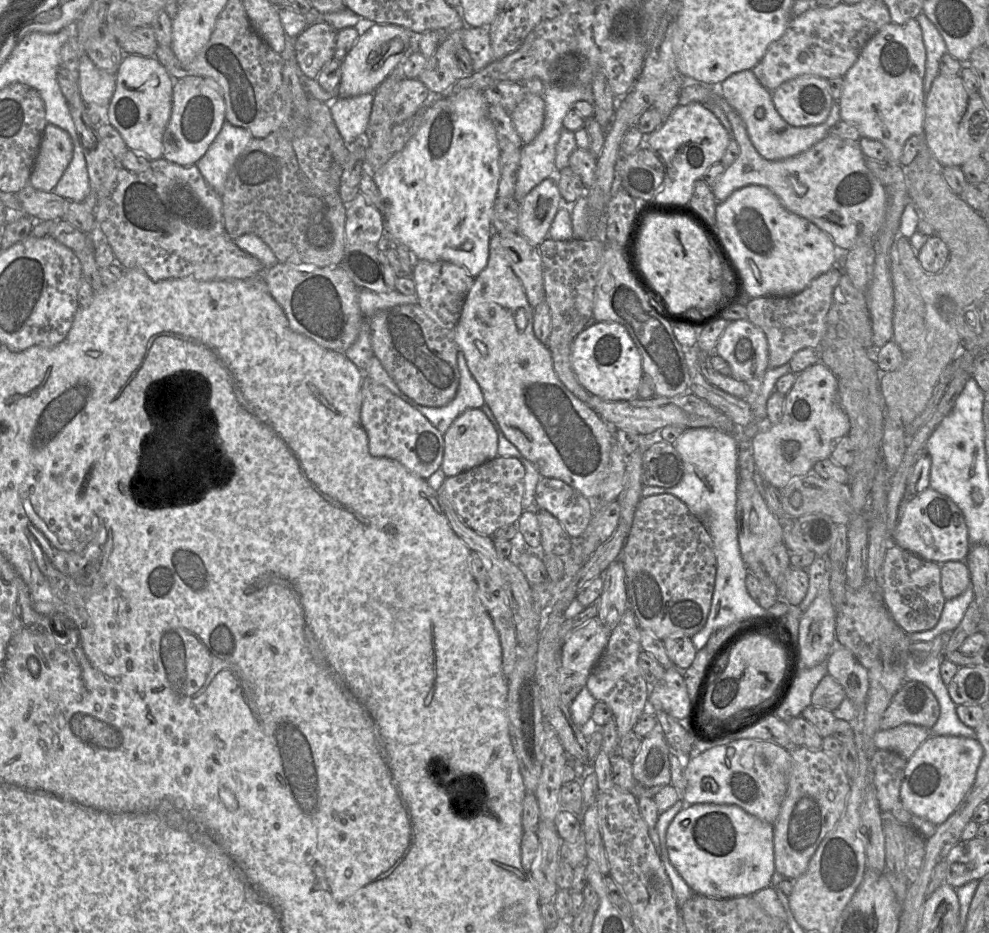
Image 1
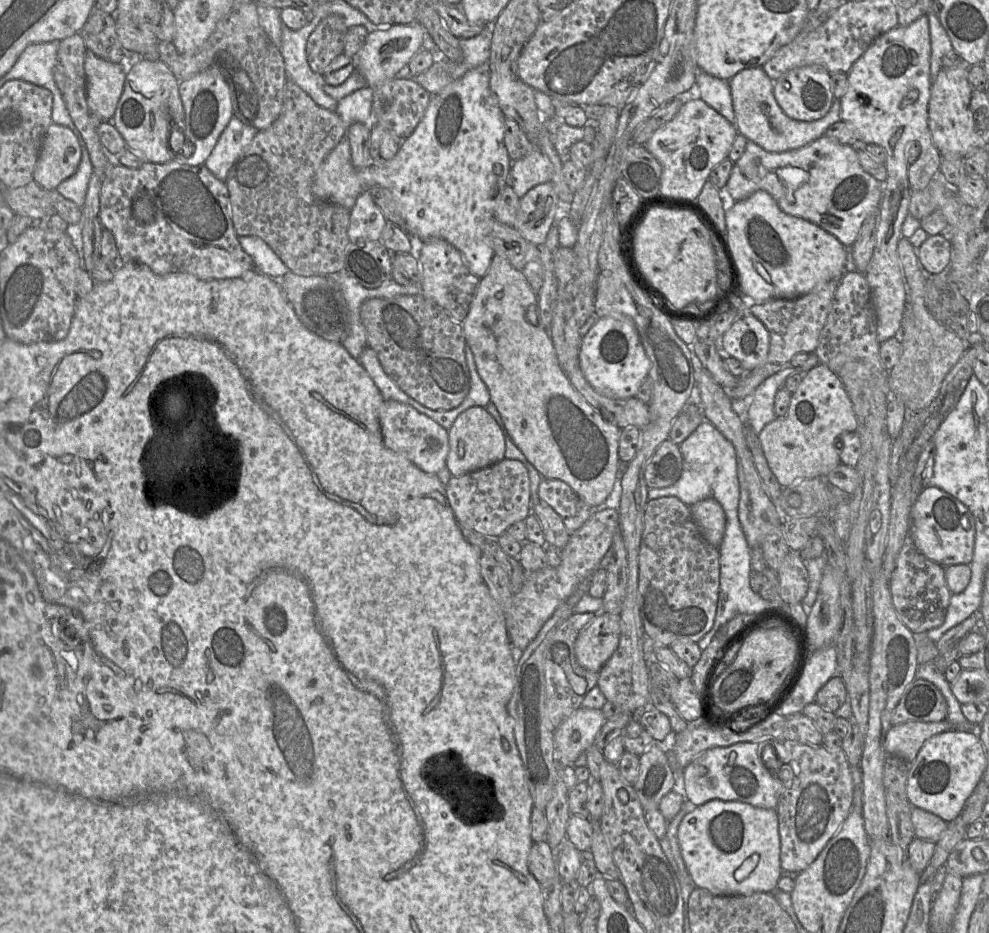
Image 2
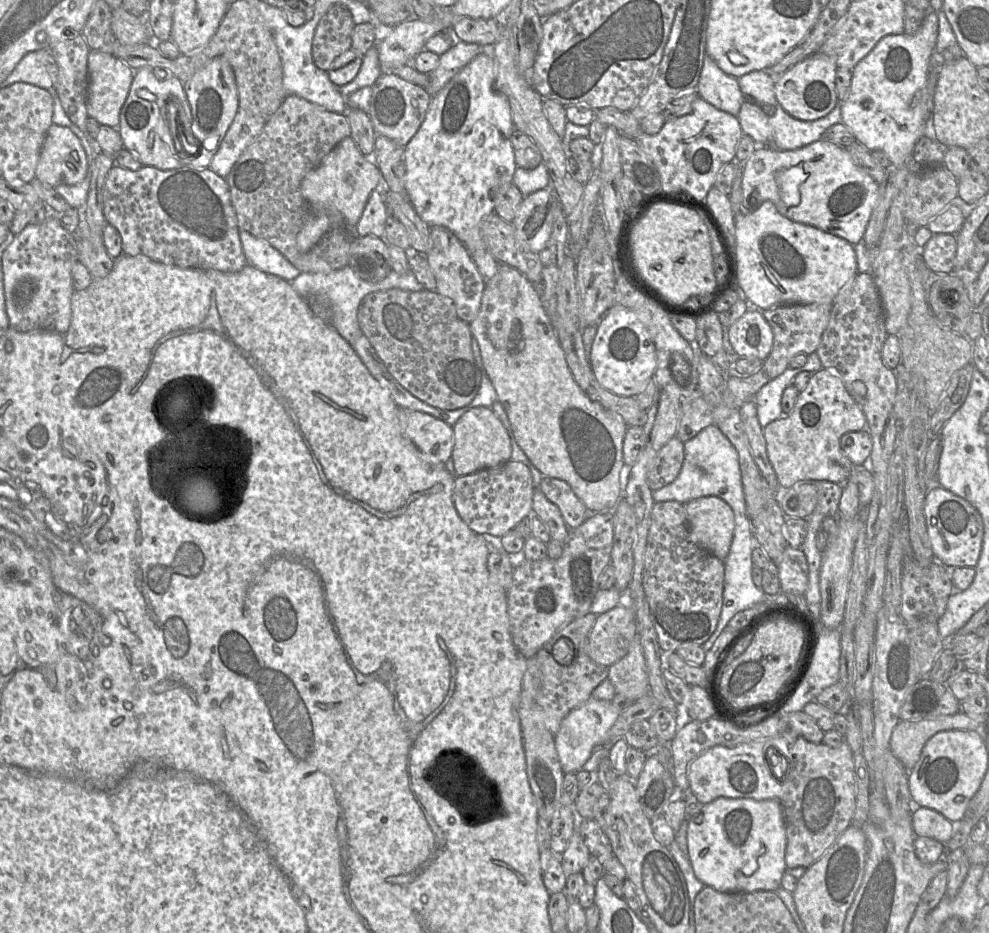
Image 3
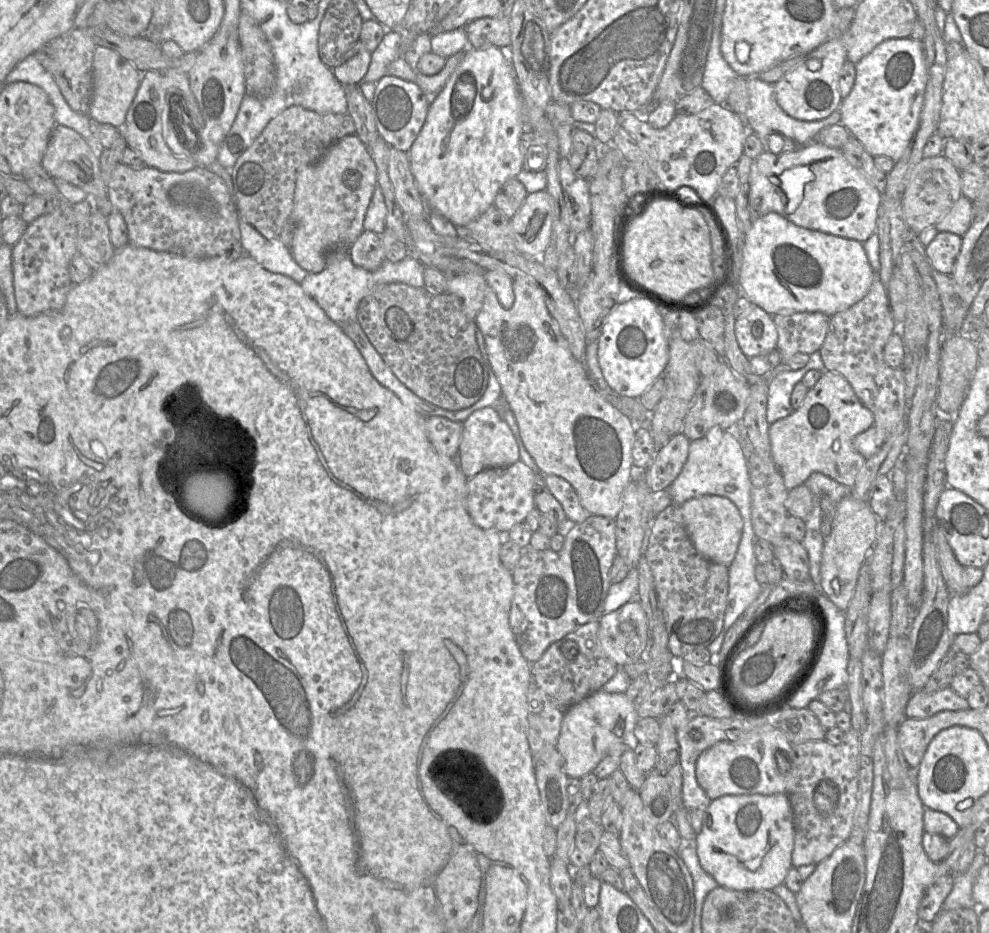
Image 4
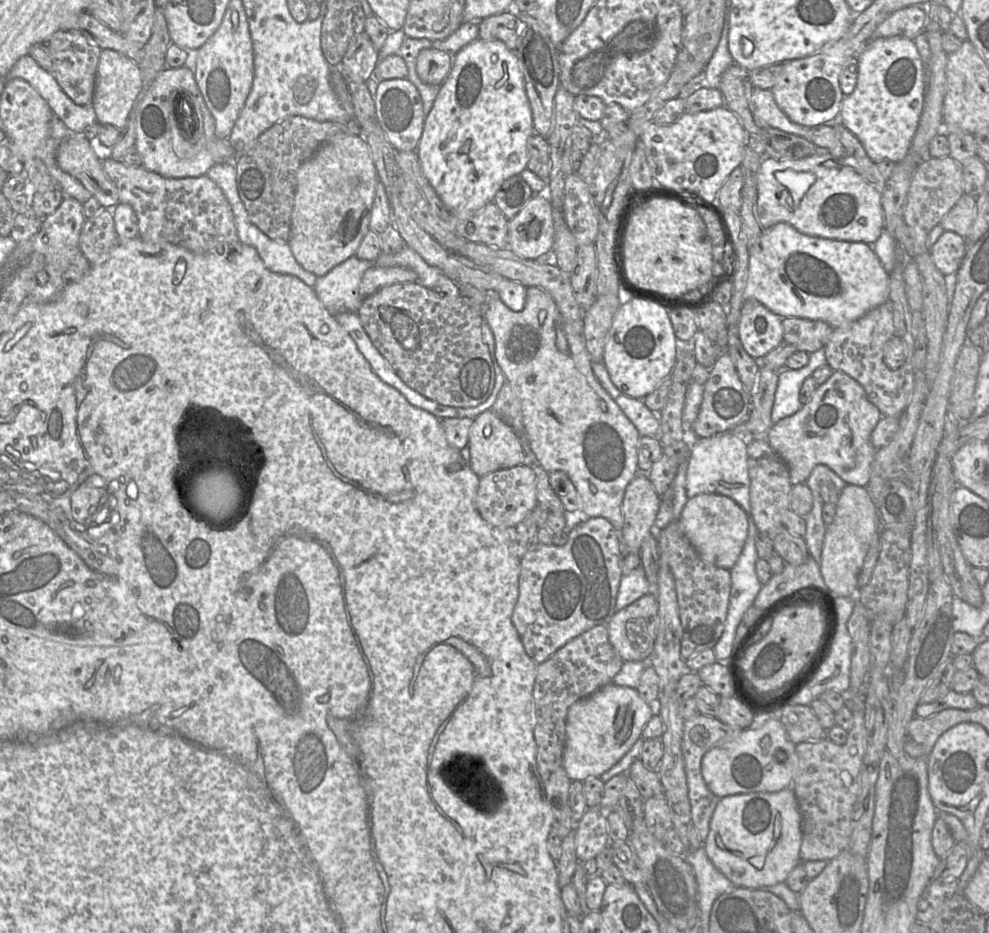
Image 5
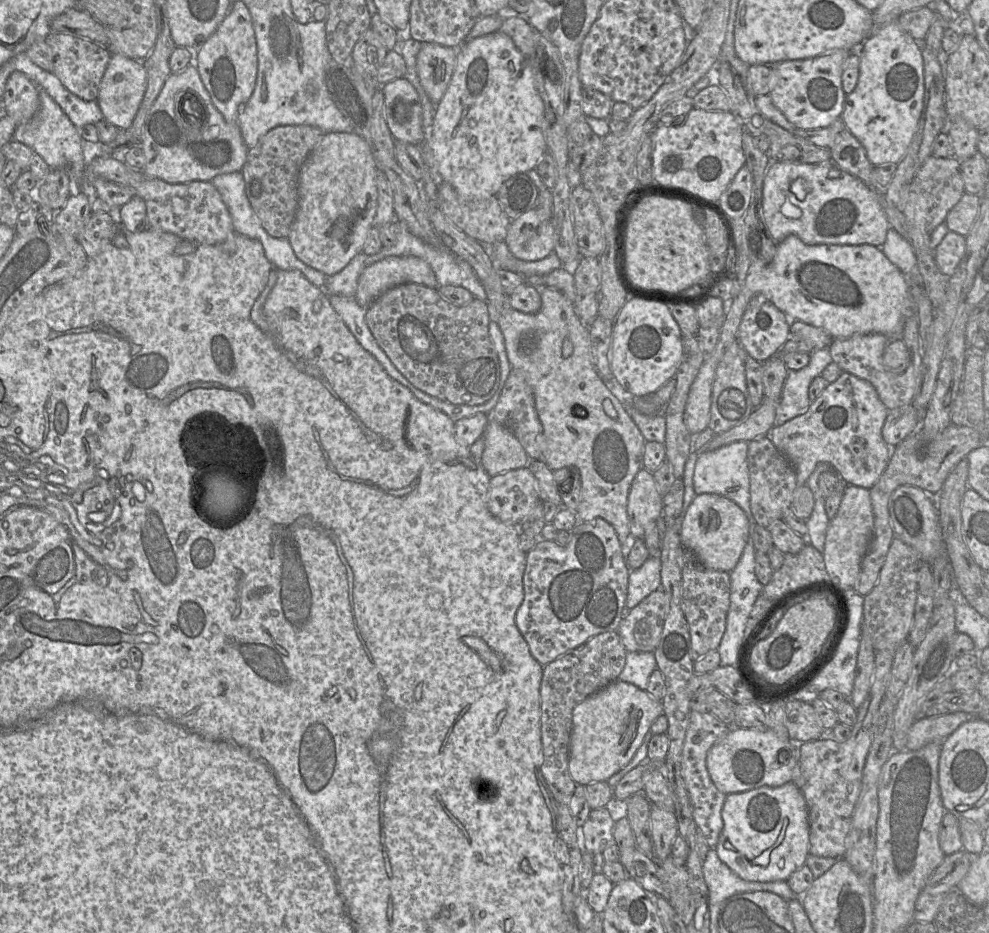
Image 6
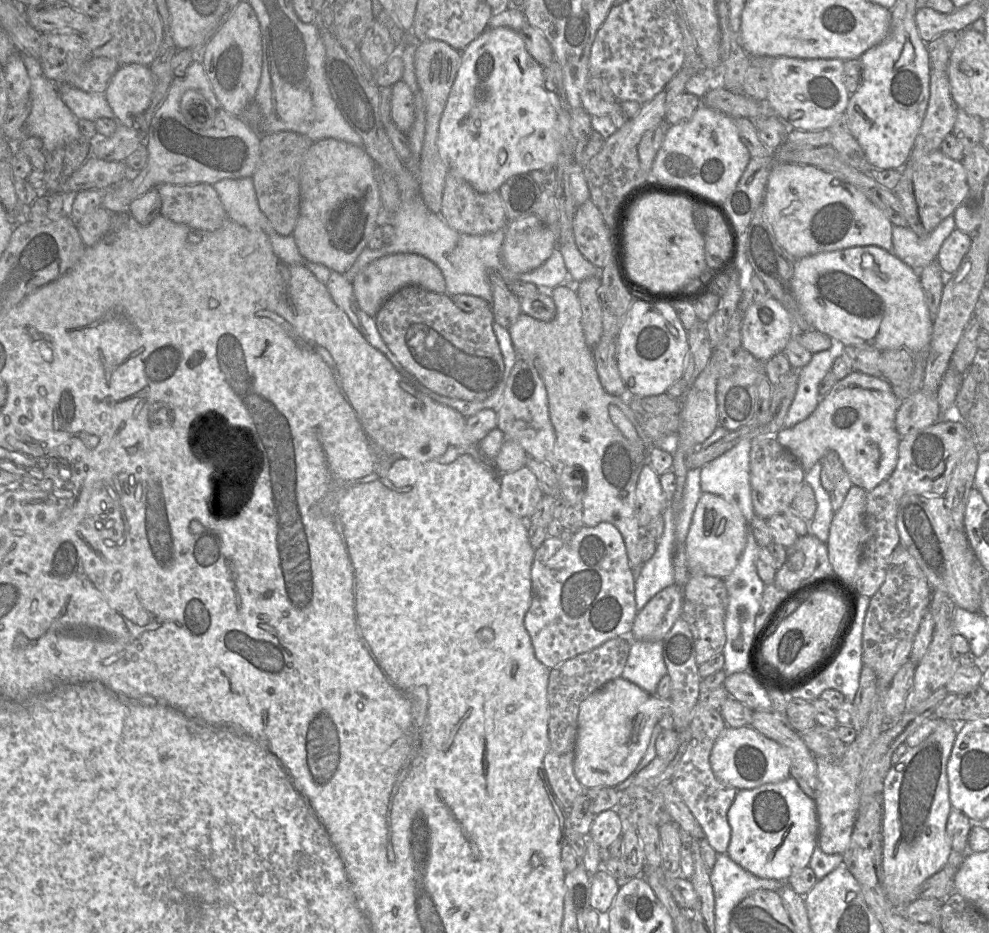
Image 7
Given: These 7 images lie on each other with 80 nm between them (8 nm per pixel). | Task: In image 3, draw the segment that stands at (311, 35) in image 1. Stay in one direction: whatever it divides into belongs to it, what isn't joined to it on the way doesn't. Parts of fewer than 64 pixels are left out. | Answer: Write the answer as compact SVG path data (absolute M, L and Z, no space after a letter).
M341 3L332 5L320 19L312 41L314 64L328 71L334 60L351 48L355 27L349 9Z

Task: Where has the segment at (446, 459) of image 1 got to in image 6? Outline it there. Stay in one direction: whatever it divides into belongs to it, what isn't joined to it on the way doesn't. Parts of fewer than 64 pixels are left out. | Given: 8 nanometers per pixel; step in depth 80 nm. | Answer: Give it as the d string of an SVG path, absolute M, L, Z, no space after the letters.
M494 420L488 422L482 438L485 447L479 462L490 477L527 467L532 460L517 438Z

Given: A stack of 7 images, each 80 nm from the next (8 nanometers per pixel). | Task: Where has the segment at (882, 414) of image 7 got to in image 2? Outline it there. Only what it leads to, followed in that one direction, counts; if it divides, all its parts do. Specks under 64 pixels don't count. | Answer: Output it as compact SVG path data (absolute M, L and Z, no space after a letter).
M819 363L806 373L797 390L792 394L788 413L767 424L758 438L767 463L782 487L787 487L804 479L826 477L836 466L841 464L836 448L836 440L844 433L856 432L858 420L852 401L838 375L827 365Z

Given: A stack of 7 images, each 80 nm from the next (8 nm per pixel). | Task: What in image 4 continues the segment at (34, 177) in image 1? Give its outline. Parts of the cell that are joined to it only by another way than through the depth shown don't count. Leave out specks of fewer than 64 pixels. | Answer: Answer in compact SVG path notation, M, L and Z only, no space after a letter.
M56 125L41 166L53 179L60 179L80 187L88 194L87 201L94 204L95 199L107 196L107 185L100 171L99 159L93 153L85 139L71 128Z

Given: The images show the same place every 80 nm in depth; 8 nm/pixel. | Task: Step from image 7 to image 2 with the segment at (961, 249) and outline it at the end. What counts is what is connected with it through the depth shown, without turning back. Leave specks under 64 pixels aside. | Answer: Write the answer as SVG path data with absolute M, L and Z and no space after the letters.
M947 234L930 235L917 250L920 268L927 274L944 272L951 262L951 242Z

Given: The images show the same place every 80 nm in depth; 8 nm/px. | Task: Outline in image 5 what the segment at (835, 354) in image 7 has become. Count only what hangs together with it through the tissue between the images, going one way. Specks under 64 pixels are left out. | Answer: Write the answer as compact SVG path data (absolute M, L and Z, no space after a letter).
M824 348L810 354L809 363L800 369L782 368L779 370L778 386L771 414L773 425L785 417L795 414L802 408L800 390L806 378L822 365L827 364Z

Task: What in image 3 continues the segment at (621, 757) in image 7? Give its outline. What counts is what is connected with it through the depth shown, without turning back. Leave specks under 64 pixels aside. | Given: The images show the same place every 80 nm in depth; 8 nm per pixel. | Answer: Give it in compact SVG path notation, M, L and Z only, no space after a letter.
M591 696L565 716L554 738L564 773L576 773L582 770L594 750L606 742L608 732L617 721L620 712L611 701L599 700Z

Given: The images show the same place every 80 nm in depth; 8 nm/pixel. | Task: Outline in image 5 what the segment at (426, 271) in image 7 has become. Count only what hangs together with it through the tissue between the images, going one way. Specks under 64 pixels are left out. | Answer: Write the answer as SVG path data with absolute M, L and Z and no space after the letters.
M405 267L369 268L362 277L360 294L362 298L367 298L384 286L415 282L417 278L415 271Z

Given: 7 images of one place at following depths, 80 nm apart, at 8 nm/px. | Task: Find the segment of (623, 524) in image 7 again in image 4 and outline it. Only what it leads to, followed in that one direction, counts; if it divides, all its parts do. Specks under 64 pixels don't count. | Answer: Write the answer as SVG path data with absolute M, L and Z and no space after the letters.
M514 278L513 292L513 306L504 309L495 292L488 288L475 324L483 335L489 366L514 414L523 445L542 475L562 477L573 486L587 512L615 520L622 507L623 493L632 481L632 449L637 428L606 400L590 379L584 363L573 357L559 325L548 311L543 291L534 280Z

